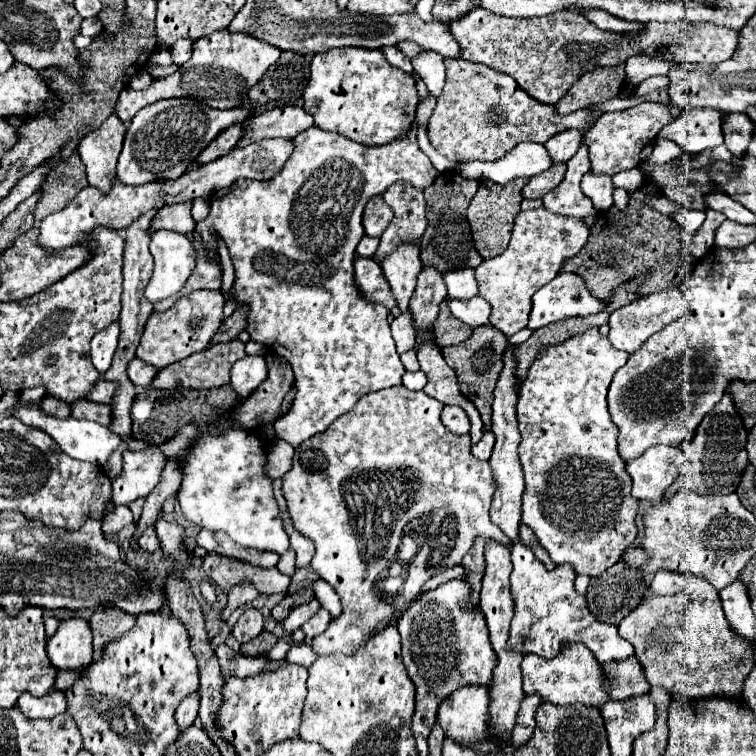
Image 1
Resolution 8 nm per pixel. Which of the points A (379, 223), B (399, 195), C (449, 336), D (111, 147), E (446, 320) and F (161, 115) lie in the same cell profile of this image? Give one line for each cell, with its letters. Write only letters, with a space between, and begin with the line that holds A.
A
B
C E
D
F

